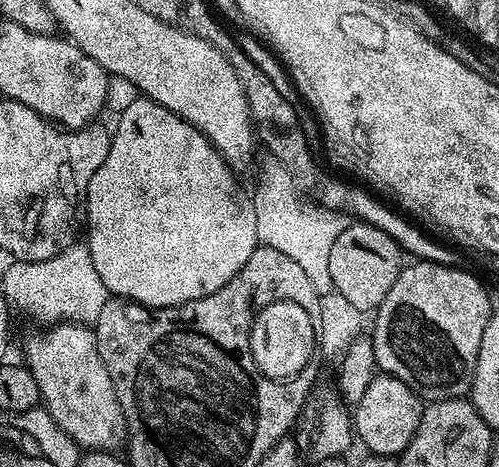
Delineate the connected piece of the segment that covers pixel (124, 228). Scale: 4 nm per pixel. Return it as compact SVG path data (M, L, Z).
M137 97L134 105L126 105L126 109L119 112L117 119L120 120L116 123L116 131L114 127L111 132L110 153L106 153L106 161L102 161L102 165L98 165L98 173L94 173L94 177L90 177L86 208L86 235L88 231L86 246L94 261L94 269L98 269L98 277L102 277L102 285L106 285L106 289L113 296L130 299L133 303L140 303L144 307L153 309L177 307L222 289L222 285L226 285L226 281L230 281L230 277L234 277L238 273L238 269L242 269L242 265L246 265L246 261L250 261L250 253L254 253L254 249L258 246L256 238L258 225L252 195L240 188L240 183L236 180L239 179L237 172L229 167L228 162L216 150L216 146L199 129L187 123L182 117L170 113L170 109L158 105L153 99Z

